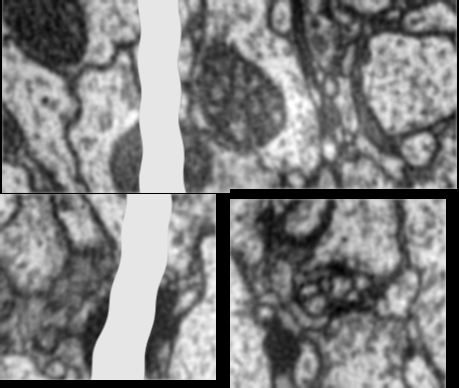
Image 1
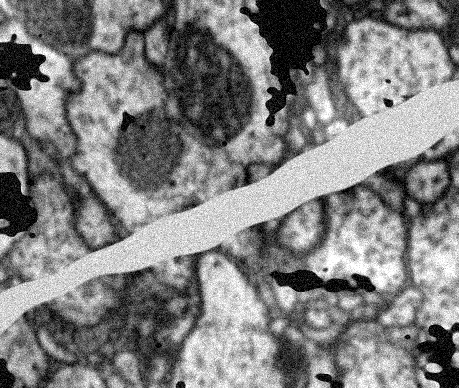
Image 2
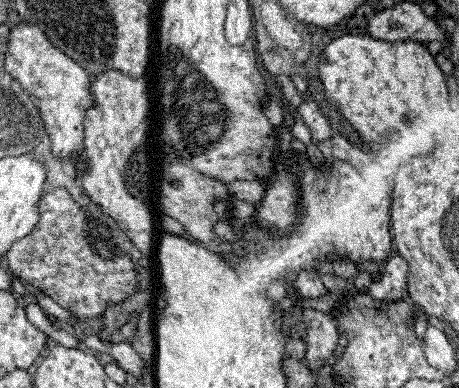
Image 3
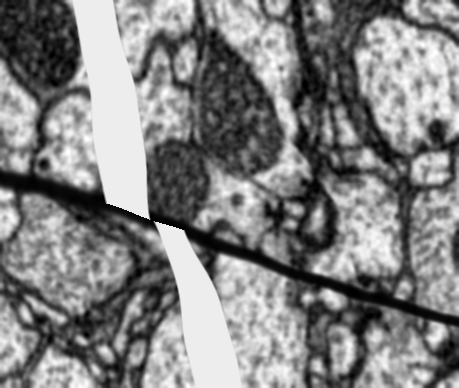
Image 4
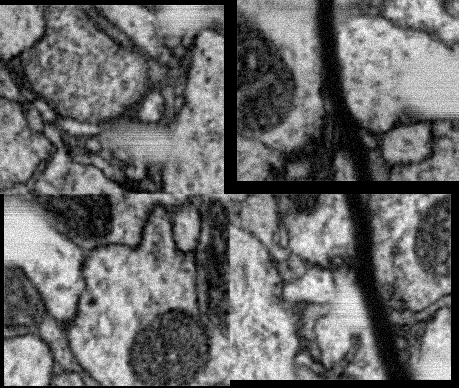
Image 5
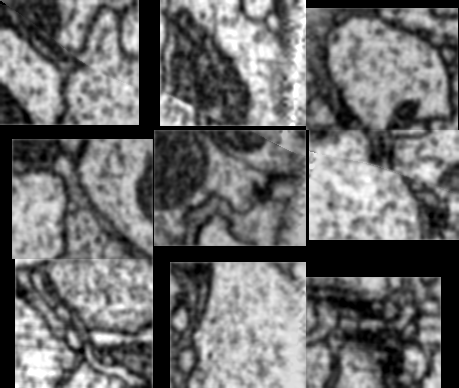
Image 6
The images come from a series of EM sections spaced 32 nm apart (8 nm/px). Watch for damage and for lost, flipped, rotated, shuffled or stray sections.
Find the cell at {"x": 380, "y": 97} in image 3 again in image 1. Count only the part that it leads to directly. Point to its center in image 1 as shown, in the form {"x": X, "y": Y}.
{"x": 409, "y": 83}

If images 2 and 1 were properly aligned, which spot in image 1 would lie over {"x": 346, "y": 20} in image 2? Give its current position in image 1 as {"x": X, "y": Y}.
{"x": 367, "y": 34}

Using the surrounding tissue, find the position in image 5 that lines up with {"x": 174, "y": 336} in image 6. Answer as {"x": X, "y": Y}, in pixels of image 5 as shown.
{"x": 149, "y": 125}

